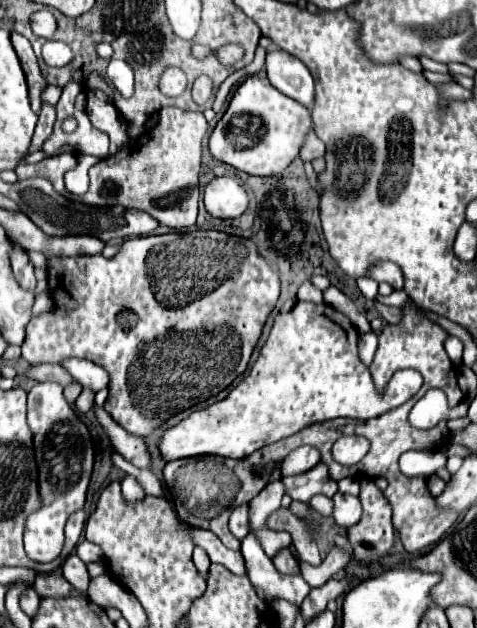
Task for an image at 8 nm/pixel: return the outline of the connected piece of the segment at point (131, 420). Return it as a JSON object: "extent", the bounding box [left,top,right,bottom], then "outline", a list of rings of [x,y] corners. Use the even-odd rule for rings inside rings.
{"extent":[23,229,281,437],"outline":[[[197,229],[197,231],[189,231],[189,233],[165,233],[165,235],[153,235],[153,237],[133,237],[133,239],[123,241],[121,251],[111,259],[103,259],[101,255],[49,259],[49,289],[51,289],[51,295],[55,299],[55,311],[45,313],[41,317],[33,317],[29,321],[27,337],[23,341],[23,357],[31,365],[59,363],[67,357],[83,357],[83,359],[89,359],[89,361],[101,365],[109,373],[109,379],[111,379],[108,385],[109,396],[103,407],[114,421],[119,421],[119,425],[123,425],[123,429],[127,429],[129,433],[135,433],[139,437],[145,437],[157,425],[161,425],[165,419],[169,419],[171,415],[175,415],[183,409],[189,409],[189,407],[209,399],[211,395],[217,395],[219,391],[229,387],[247,369],[251,353],[253,353],[253,349],[261,337],[263,325],[267,321],[267,315],[271,313],[271,309],[275,307],[275,303],[279,299],[279,285],[281,283],[279,283],[277,267],[273,267],[259,253],[257,245],[251,239],[221,233],[221,231]],[[139,355],[143,355],[145,359],[141,359],[143,363],[135,363],[135,379],[133,379],[133,377],[129,377],[129,369]]]}

